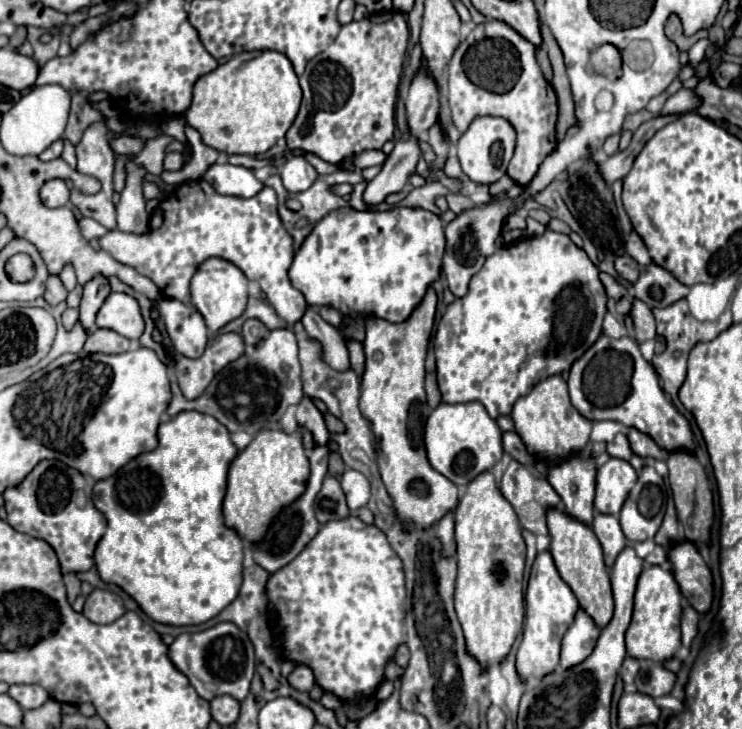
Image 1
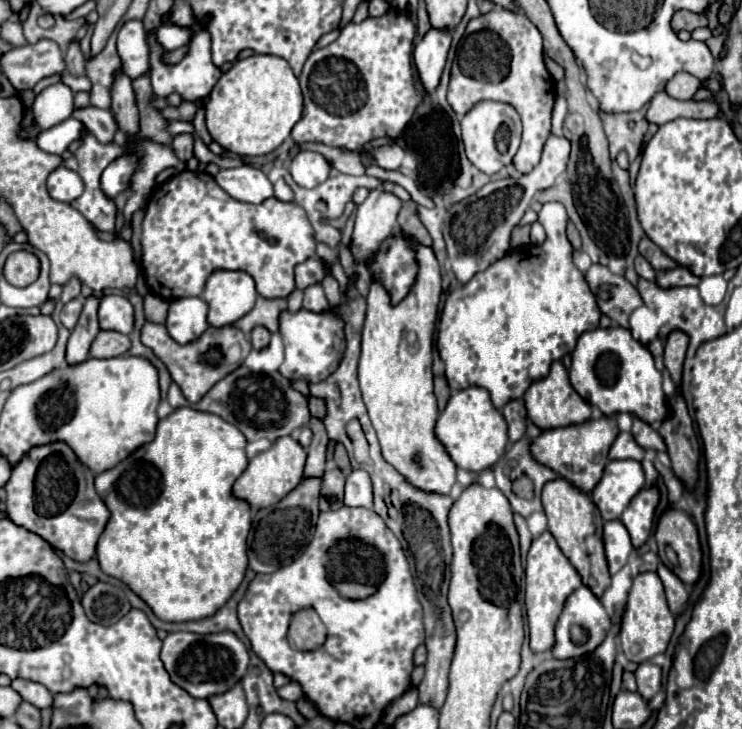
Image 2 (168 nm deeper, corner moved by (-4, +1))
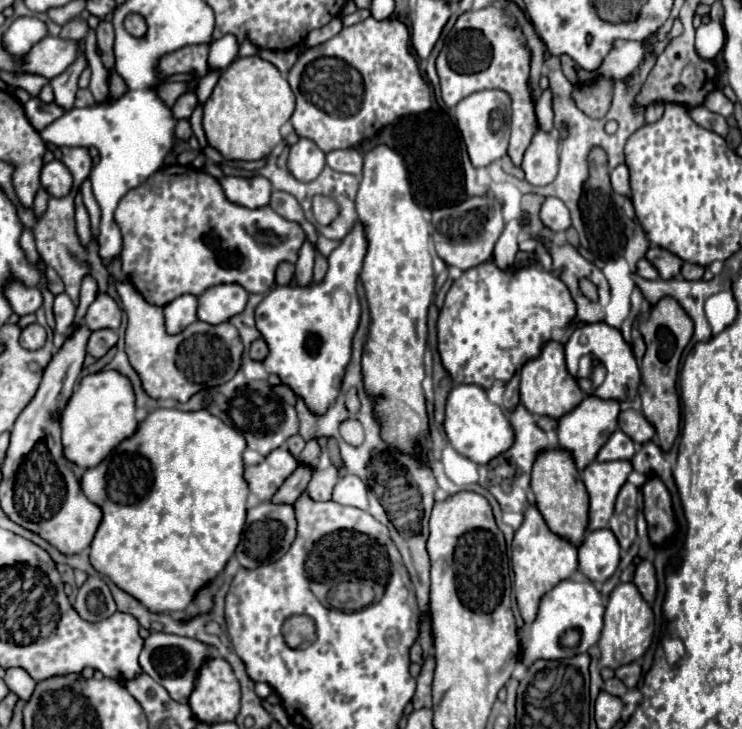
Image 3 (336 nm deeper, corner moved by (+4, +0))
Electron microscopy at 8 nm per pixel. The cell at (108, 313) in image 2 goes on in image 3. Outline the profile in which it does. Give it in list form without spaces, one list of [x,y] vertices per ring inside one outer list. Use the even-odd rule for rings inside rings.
[[[99,294],[85,314],[85,324],[89,330],[101,330],[101,328],[117,330],[121,324],[121,314],[123,314],[121,308],[109,294]]]

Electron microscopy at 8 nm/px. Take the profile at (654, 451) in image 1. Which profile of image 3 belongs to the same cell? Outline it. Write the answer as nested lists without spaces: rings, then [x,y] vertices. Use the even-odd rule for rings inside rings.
[[[627,410],[627,412],[619,414],[619,428],[629,438],[633,438],[633,442],[637,442],[637,444],[651,442],[655,436],[655,428],[651,428],[651,424],[647,424],[645,416],[635,410]]]

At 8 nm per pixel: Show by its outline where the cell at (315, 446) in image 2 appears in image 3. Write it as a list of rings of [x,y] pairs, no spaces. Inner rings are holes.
[[[299,464],[297,470],[283,482],[283,486],[277,490],[273,496],[273,502],[285,502],[285,504],[295,504],[295,500],[305,492],[309,480],[313,476],[313,468],[307,464]]]

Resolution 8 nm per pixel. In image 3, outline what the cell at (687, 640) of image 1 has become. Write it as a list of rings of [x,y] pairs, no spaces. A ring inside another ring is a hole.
[[[643,560],[637,570],[635,570],[635,578],[633,578],[635,586],[639,588],[641,596],[651,604],[657,598],[657,574],[655,574],[655,566],[651,560]]]

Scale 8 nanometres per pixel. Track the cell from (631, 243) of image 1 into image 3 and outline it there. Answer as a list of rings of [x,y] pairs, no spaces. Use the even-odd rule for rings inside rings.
[[[651,246],[645,254],[645,258],[657,268],[659,276],[669,280],[669,278],[675,278],[679,274],[679,268],[683,264],[683,260],[679,260],[675,254],[663,250],[663,248],[657,248],[657,246]]]

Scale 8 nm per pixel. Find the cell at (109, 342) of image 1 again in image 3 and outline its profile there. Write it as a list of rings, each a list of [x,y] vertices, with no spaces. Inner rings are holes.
[[[97,330],[91,332],[91,338],[87,342],[87,354],[93,358],[101,358],[117,344],[117,334],[113,330]]]

